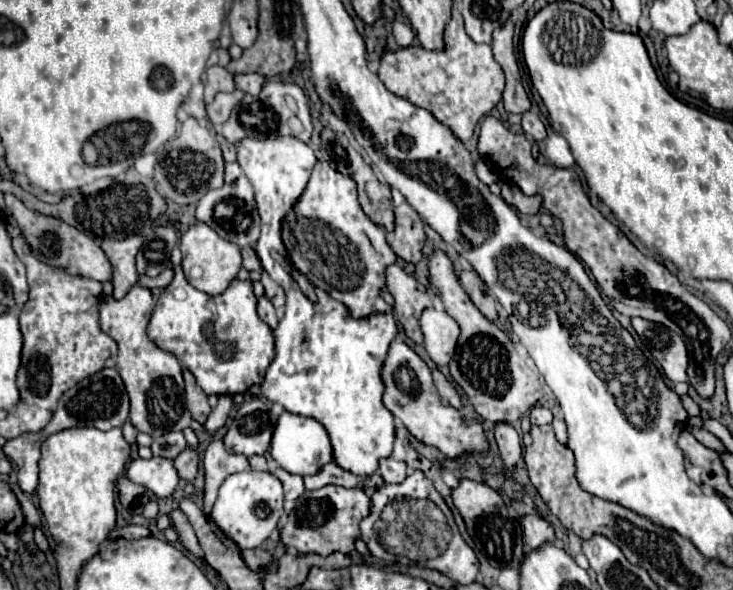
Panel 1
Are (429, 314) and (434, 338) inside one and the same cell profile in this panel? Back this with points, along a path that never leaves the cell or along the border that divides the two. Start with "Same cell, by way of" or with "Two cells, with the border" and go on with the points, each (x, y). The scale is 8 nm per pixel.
Same cell, by way of (432, 326)

